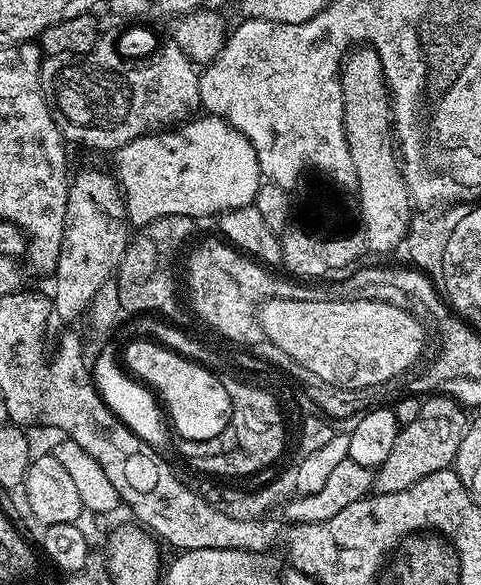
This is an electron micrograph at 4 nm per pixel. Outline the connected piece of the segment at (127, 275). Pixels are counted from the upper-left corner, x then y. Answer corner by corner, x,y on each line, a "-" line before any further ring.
160,216
147,226
153,231
157,240
149,236
134,235
129,242
129,248
121,260
121,266
115,273
118,286
119,304
122,313
139,312
135,314
151,314
147,312
162,312
169,316
177,308
177,292
179,296
179,276
173,273
173,255
186,247
185,239
193,232
194,221
184,216

